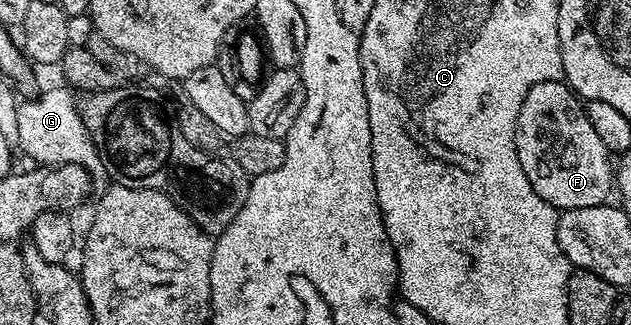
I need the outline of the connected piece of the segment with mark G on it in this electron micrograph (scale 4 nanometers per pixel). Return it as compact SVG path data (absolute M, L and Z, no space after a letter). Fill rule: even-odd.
M67 87L50 88L36 100L19 103L17 110L17 147L40 166L76 164L87 168L91 177L103 177L105 172L98 160L95 144L87 132L81 111Z

